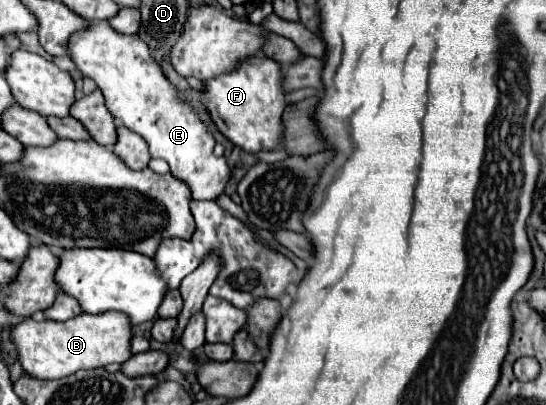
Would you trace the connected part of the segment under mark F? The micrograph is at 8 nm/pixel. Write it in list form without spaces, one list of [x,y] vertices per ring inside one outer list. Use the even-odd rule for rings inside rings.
[[[259,55],[243,61],[237,71],[207,81],[205,101],[207,109],[219,131],[247,153],[275,151],[283,145],[281,115],[287,107],[285,101],[285,75],[277,61]]]

